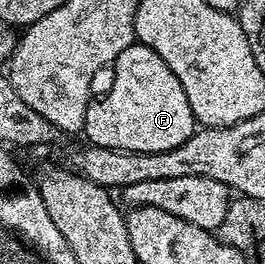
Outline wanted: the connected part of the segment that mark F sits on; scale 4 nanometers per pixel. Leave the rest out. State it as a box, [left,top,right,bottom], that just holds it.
[82,41,197,151]

